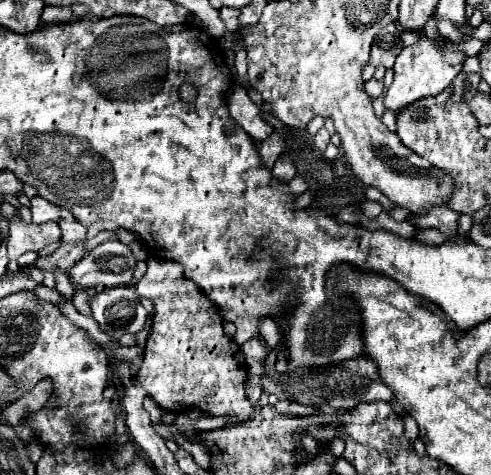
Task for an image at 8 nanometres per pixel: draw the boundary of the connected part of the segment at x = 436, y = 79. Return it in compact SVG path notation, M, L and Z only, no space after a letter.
M422 34L416 44L402 48L402 52L398 54L396 64L394 64L394 82L386 90L386 96L384 96L386 108L390 108L394 112L400 112L402 108L410 106L412 102L416 102L420 98L440 94L452 82L452 78L462 70L462 64L466 60L466 56L462 52L444 54L442 42L446 42L446 38L442 38L442 36L428 38L426 34Z

